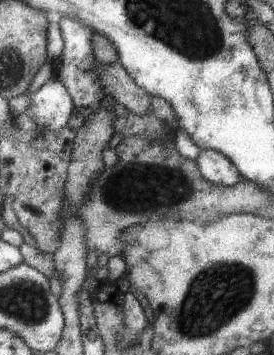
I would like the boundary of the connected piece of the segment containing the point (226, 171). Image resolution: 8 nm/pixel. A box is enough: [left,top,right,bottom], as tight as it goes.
[194,149,241,185]

